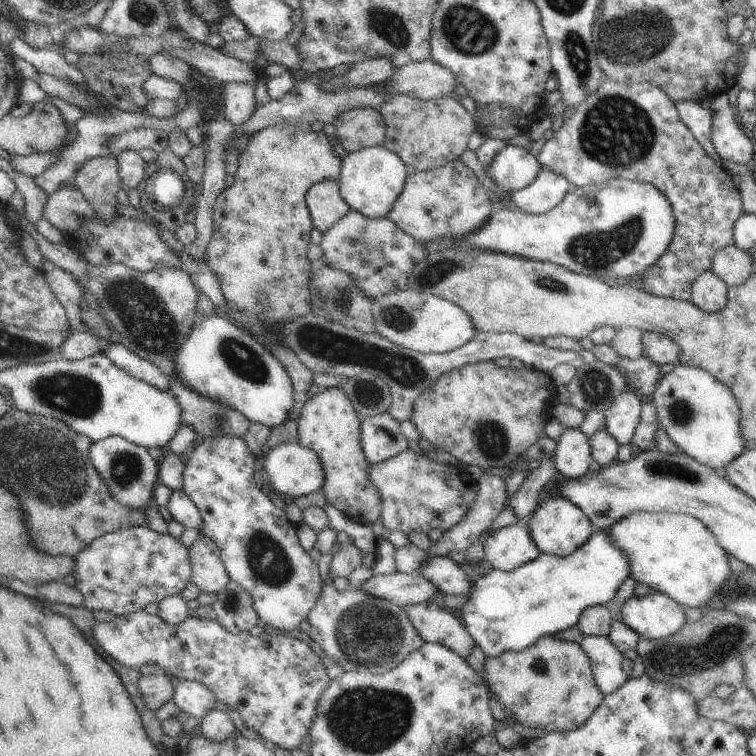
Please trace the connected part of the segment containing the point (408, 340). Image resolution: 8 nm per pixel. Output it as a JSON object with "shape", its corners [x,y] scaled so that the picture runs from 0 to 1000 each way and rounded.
{"shape":[[[534,382],[497,394],[492,402],[497,440],[532,460],[557,467],[594,467],[619,455],[632,440],[624,421],[608,405],[548,382]]]}

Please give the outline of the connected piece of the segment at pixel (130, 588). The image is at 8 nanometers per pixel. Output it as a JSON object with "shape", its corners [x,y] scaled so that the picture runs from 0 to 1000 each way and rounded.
{"shape":[[[180,696],[138,706],[120,717],[101,735],[98,749],[99,776],[111,788],[111,803],[116,807],[143,807],[153,815],[183,810],[194,799],[209,799],[216,791],[239,787],[251,770],[253,746],[249,726],[225,705],[209,705],[194,696]]]}

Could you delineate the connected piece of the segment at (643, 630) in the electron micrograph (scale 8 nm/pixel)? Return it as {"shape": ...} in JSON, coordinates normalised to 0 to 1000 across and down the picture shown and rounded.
{"shape":[[[881,784],[836,787],[820,804],[817,820],[844,837],[849,845],[876,847],[894,839],[913,823],[905,806]]]}

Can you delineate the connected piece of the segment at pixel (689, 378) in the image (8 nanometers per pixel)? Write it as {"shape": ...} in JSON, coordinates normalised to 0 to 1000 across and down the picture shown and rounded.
{"shape":[[[893,481],[889,492],[873,496],[862,530],[869,542],[872,563],[902,599],[926,614],[958,623],[987,594],[987,579],[979,574],[979,540],[955,505],[927,487]]]}

